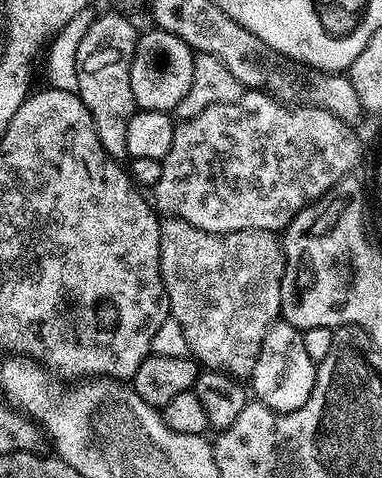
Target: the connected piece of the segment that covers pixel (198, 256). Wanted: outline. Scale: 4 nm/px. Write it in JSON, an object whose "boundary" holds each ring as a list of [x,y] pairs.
{"boundary":[[[181,218],[161,221],[160,270],[166,288],[169,315],[180,322],[184,330],[189,355],[199,365],[215,372],[225,372],[235,378],[253,377],[256,358],[268,330],[279,319],[280,286],[286,269],[282,241],[268,230],[240,230],[239,232],[205,232]]]}

